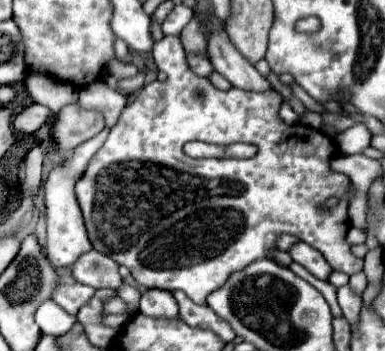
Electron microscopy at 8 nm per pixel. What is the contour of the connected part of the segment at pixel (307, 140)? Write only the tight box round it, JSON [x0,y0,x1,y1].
[75,36,363,304]

